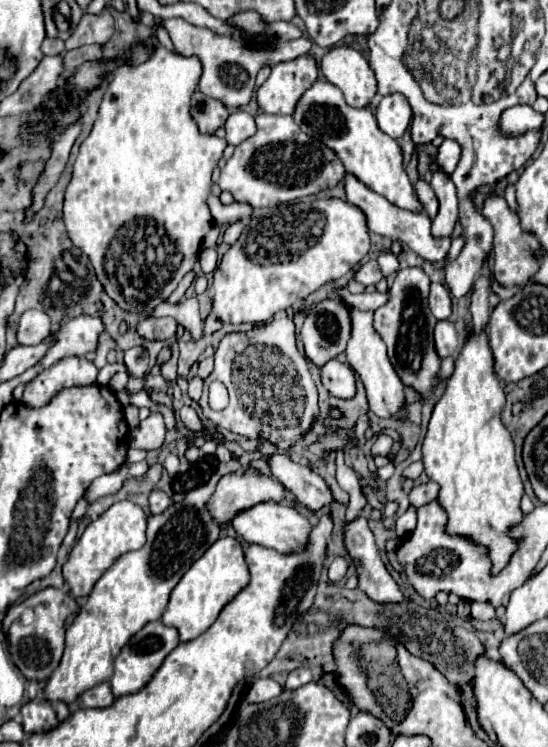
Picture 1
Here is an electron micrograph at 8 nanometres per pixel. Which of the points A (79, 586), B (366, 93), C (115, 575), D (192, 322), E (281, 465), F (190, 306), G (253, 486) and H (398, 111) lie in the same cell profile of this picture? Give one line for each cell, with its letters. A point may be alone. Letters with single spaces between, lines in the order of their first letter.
A
B
C
D F
E
G
H

